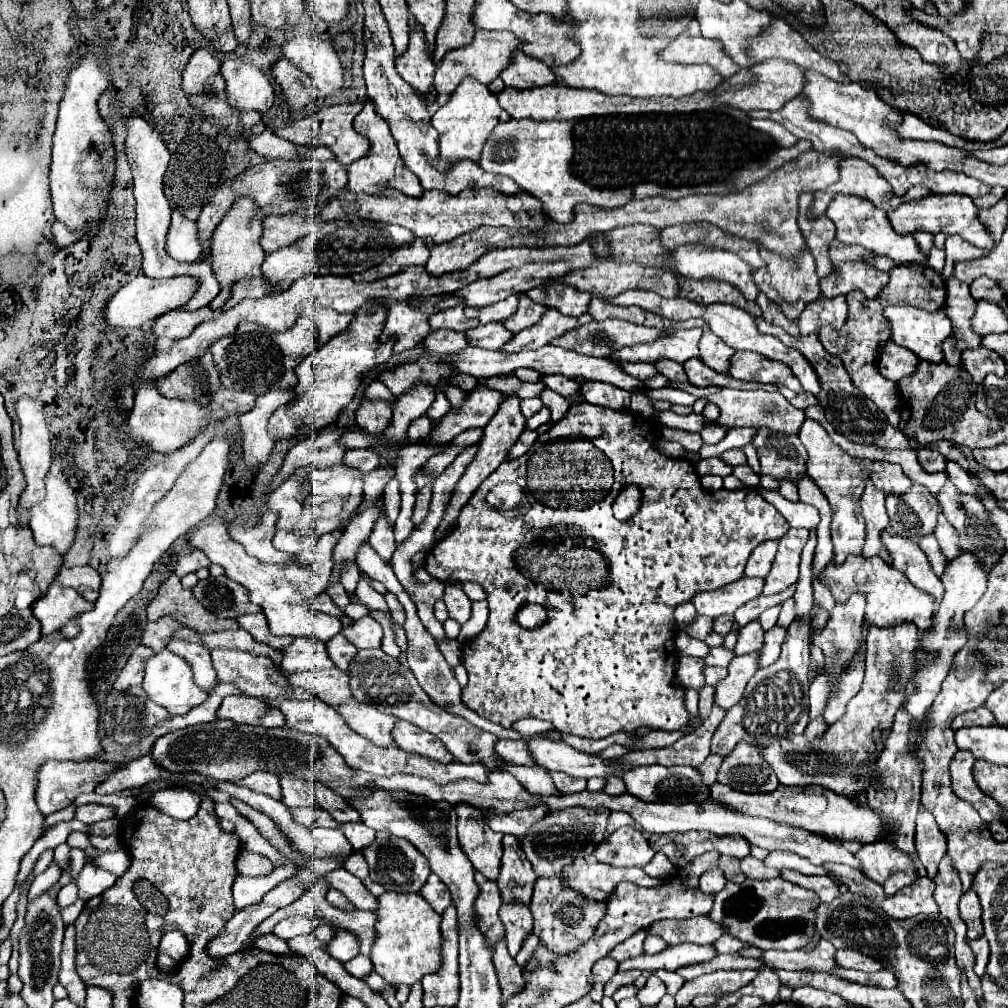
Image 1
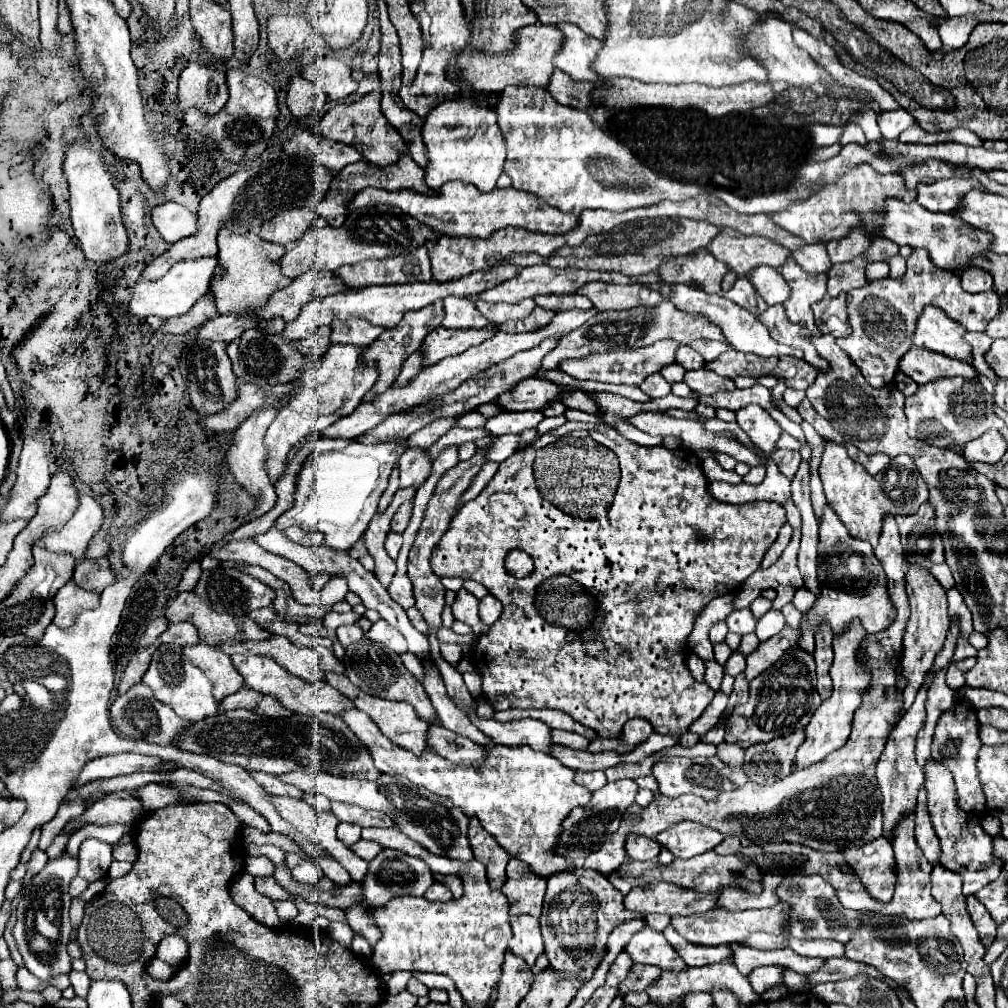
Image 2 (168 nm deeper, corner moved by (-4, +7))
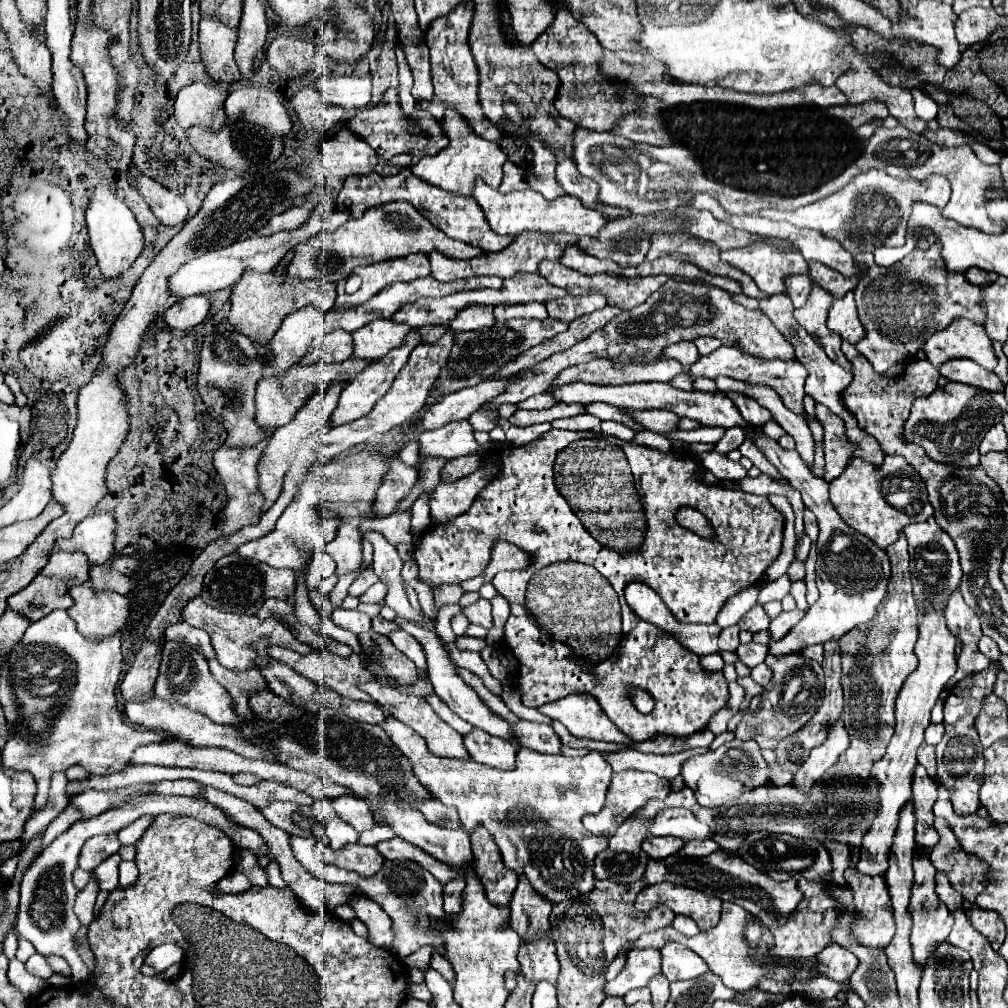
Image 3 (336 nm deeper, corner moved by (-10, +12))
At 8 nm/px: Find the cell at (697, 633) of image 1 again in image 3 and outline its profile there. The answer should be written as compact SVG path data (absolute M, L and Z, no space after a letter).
M728 626L728 628L724 628L724 630L722 630L722 634L720 634L720 638L718 638L718 646L720 646L720 650L736 652L736 648L740 646L738 632L740 632L740 628L738 628L738 626Z

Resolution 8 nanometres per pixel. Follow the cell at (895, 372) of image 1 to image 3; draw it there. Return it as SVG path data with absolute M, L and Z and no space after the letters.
M952 360L952 364L944 364L944 368L940 368L940 374L950 378L952 382L970 384L988 392L1002 392L1002 382L998 380L998 376L994 372L984 372L984 368L972 364L972 360Z

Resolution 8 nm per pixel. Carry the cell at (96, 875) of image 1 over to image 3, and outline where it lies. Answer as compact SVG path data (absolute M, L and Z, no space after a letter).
M104 834L104 836L92 836L80 852L78 866L92 872L100 862L104 862L108 856L116 854L120 848L116 834Z

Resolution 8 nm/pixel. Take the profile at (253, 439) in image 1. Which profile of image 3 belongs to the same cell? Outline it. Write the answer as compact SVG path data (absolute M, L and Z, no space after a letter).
M262 440L260 444L256 444L252 448L242 448L242 450L234 450L234 448L222 446L214 454L214 468L216 468L218 476L220 476L220 484L226 490L222 536L230 536L230 534L238 532L242 526L256 524L256 520L260 520L260 506L262 506L264 498L260 498L260 492L258 492L256 462L258 462L258 458L260 458L260 454L262 454L266 444L268 444L268 440Z

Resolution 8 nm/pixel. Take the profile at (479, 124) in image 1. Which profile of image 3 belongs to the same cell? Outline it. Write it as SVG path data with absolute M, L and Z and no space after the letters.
M448 116L442 124L446 136L450 138L448 148L438 152L436 156L426 156L418 164L411 167L414 175L420 176L432 186L438 186L442 190L458 190L462 196L470 196L476 178L480 176L490 188L498 188L502 182L502 166L506 162L506 154L500 150L498 144L492 144L488 140L456 140L456 116Z

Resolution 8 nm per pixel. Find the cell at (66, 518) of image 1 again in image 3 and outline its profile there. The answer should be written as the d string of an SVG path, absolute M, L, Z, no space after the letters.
M92 512L74 528L72 538L56 540L56 548L64 552L82 552L88 556L90 564L104 564L114 554L114 532L116 520L112 514Z

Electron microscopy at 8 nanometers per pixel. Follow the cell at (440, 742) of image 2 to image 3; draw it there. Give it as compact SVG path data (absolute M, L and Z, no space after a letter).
M472 730L470 734L464 736L464 744L470 752L470 758L498 768L498 770L514 770L516 768L516 754L518 754L518 746L512 744L510 740L498 738L498 736L490 736L484 730Z

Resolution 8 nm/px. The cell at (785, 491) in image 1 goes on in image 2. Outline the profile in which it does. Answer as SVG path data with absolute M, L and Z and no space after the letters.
M778 449L778 453L774 453L774 461L780 469L780 473L784 477L788 477L790 481L794 479L798 467L800 467L800 453L798 451L790 451L790 449Z

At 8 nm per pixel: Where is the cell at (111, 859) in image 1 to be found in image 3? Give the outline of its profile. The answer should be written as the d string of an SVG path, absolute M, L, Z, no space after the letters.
M122 862L120 864L120 888L128 888L136 882L138 868L134 862Z

